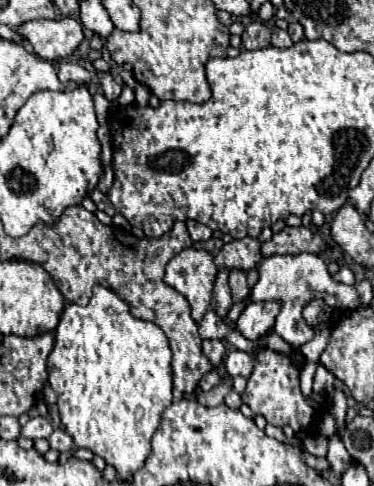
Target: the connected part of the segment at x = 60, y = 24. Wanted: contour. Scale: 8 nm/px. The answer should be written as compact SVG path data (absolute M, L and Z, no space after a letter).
M72 17L26 21L16 31L24 43L32 45L32 53L46 61L68 57L84 39L82 25Z

